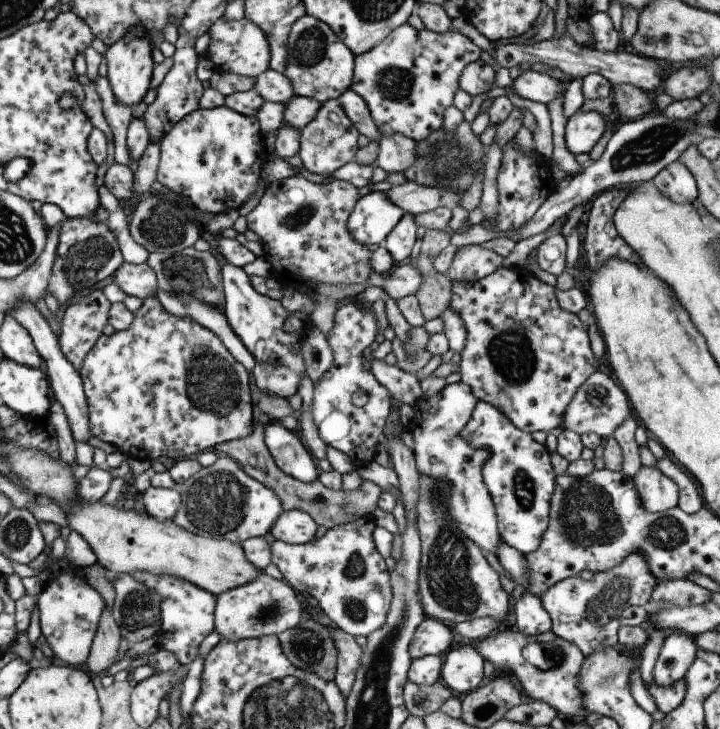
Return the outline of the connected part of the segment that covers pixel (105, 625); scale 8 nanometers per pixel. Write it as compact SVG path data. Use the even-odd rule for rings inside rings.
M104 606L87 660L90 672L96 674L96 677L100 677L102 670L109 668L116 660L118 650L120 650L120 640L122 640L122 635L114 620L113 610Z

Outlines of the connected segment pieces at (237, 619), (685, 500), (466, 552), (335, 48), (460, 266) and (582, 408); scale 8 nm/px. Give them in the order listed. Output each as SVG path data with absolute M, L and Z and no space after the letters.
M264 572L252 582L227 590L217 596L215 606L215 631L220 638L236 642L262 636L278 636L290 628L296 628L306 617L303 598L284 580L270 577Z
M668 458L656 460L658 470L665 473L668 478L671 478L679 488L679 503L677 504L684 512L692 514L698 512L704 506L704 499L700 496L696 484L692 482L690 476L686 476L678 464L670 462Z
M419 474L420 480L420 502L416 504L416 520L418 520L418 532L422 542L422 556L419 570L419 596L422 602L422 608L426 617L442 620L446 624L460 624L464 621L473 621L476 618L490 616L496 622L511 621L510 614L510 596L502 589L500 585L500 576L496 570L489 564L482 554L482 550L468 538L464 536L456 520L448 512L448 498L452 494L450 484L442 480L434 480L430 476Z
M308 15L295 20L286 50L288 56L283 73L290 78L298 97L314 98L323 105L351 88L355 55L325 22Z
M466 245L454 254L447 276L453 282L476 282L502 266L504 258L481 245Z
M596 371L576 390L572 402L568 404L568 408L564 412L564 420L562 420L562 426L558 428L558 432L570 430L579 435L596 433L602 438L612 437L614 430L628 420L628 416L631 416L630 413L630 406L628 406L628 400L623 390L604 372Z

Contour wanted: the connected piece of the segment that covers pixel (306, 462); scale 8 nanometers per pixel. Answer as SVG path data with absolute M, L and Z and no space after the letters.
M271 416L272 422L264 424L264 442L276 466L300 482L310 484L318 480L320 469L317 460L299 432L287 429L275 417Z

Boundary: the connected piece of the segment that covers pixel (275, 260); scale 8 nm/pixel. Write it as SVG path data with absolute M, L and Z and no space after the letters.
M293 175L276 180L265 188L264 195L258 205L246 216L247 228L253 230L260 237L260 241L267 246L266 259L278 272L286 272L282 276L310 280L312 286L332 284L332 286L352 286L364 284L372 271L370 257L373 252L367 246L356 242L348 232L348 218L354 210L354 205L360 200L360 189L350 182L334 178L328 183L314 183L302 175Z

